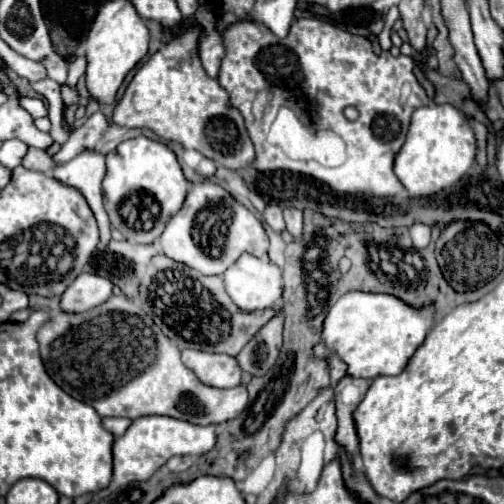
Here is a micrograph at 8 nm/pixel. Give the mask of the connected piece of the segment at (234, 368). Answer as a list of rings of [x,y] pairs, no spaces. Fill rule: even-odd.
[[[186,349],[182,361],[192,369],[198,379],[210,387],[236,387],[242,381],[242,369],[236,359],[226,353],[204,353]]]

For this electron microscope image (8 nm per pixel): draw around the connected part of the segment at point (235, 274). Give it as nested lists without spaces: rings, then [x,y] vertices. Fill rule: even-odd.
[[[244,253],[226,273],[224,285],[242,311],[276,307],[282,299],[282,269],[268,259]]]

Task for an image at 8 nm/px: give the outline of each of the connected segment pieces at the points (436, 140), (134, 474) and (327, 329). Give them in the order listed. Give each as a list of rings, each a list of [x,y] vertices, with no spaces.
[[[428,105],[412,115],[408,137],[394,159],[394,173],[412,199],[434,195],[456,185],[472,167],[476,137],[466,117],[454,105]]]
[[[138,417],[126,429],[122,437],[114,439],[112,453],[114,453],[114,473],[110,487],[98,493],[98,499],[106,499],[116,489],[132,483],[132,481],[146,481],[158,471],[170,457],[174,455],[202,455],[210,451],[216,443],[214,425],[200,427],[188,421],[180,421],[174,417]]]
[[[350,291],[328,311],[322,325],[322,343],[346,363],[346,373],[350,377],[374,379],[378,375],[398,375],[414,351],[422,345],[434,323],[432,317],[432,305],[412,309],[392,295]]]

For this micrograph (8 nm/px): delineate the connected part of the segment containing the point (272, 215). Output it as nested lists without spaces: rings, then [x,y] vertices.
[[[270,205],[270,207],[266,207],[266,211],[264,211],[264,219],[266,219],[266,223],[268,223],[274,231],[278,231],[278,233],[282,233],[282,231],[286,229],[284,219],[282,219],[282,209],[280,209],[278,205]]]

